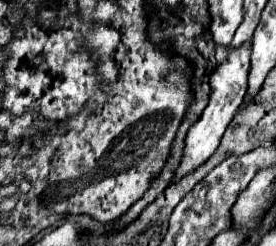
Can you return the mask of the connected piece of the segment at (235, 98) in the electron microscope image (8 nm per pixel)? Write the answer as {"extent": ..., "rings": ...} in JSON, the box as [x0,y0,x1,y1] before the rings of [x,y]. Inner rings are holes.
{"extent":[175,41,251,179],"rings":[[[251,41],[247,45],[241,45],[241,47],[227,45],[225,51],[229,53],[227,61],[223,61],[219,65],[219,69],[215,69],[215,73],[211,75],[211,101],[209,101],[207,109],[203,111],[203,117],[199,117],[199,121],[189,129],[189,135],[185,141],[187,143],[185,155],[181,159],[181,165],[177,169],[175,179],[191,173],[193,169],[197,169],[201,163],[205,163],[213,155],[213,151],[219,147],[219,141],[221,141],[225,129],[233,121],[241,103],[245,101],[247,79],[249,79],[249,69],[251,69]]]}

